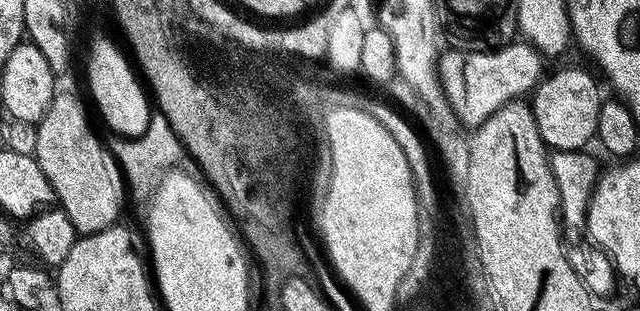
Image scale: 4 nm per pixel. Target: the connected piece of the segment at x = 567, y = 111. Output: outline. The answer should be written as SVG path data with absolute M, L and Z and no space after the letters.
M565 68L540 81L534 89L531 107L546 147L560 152L584 149L594 141L603 95L593 75L581 68Z

